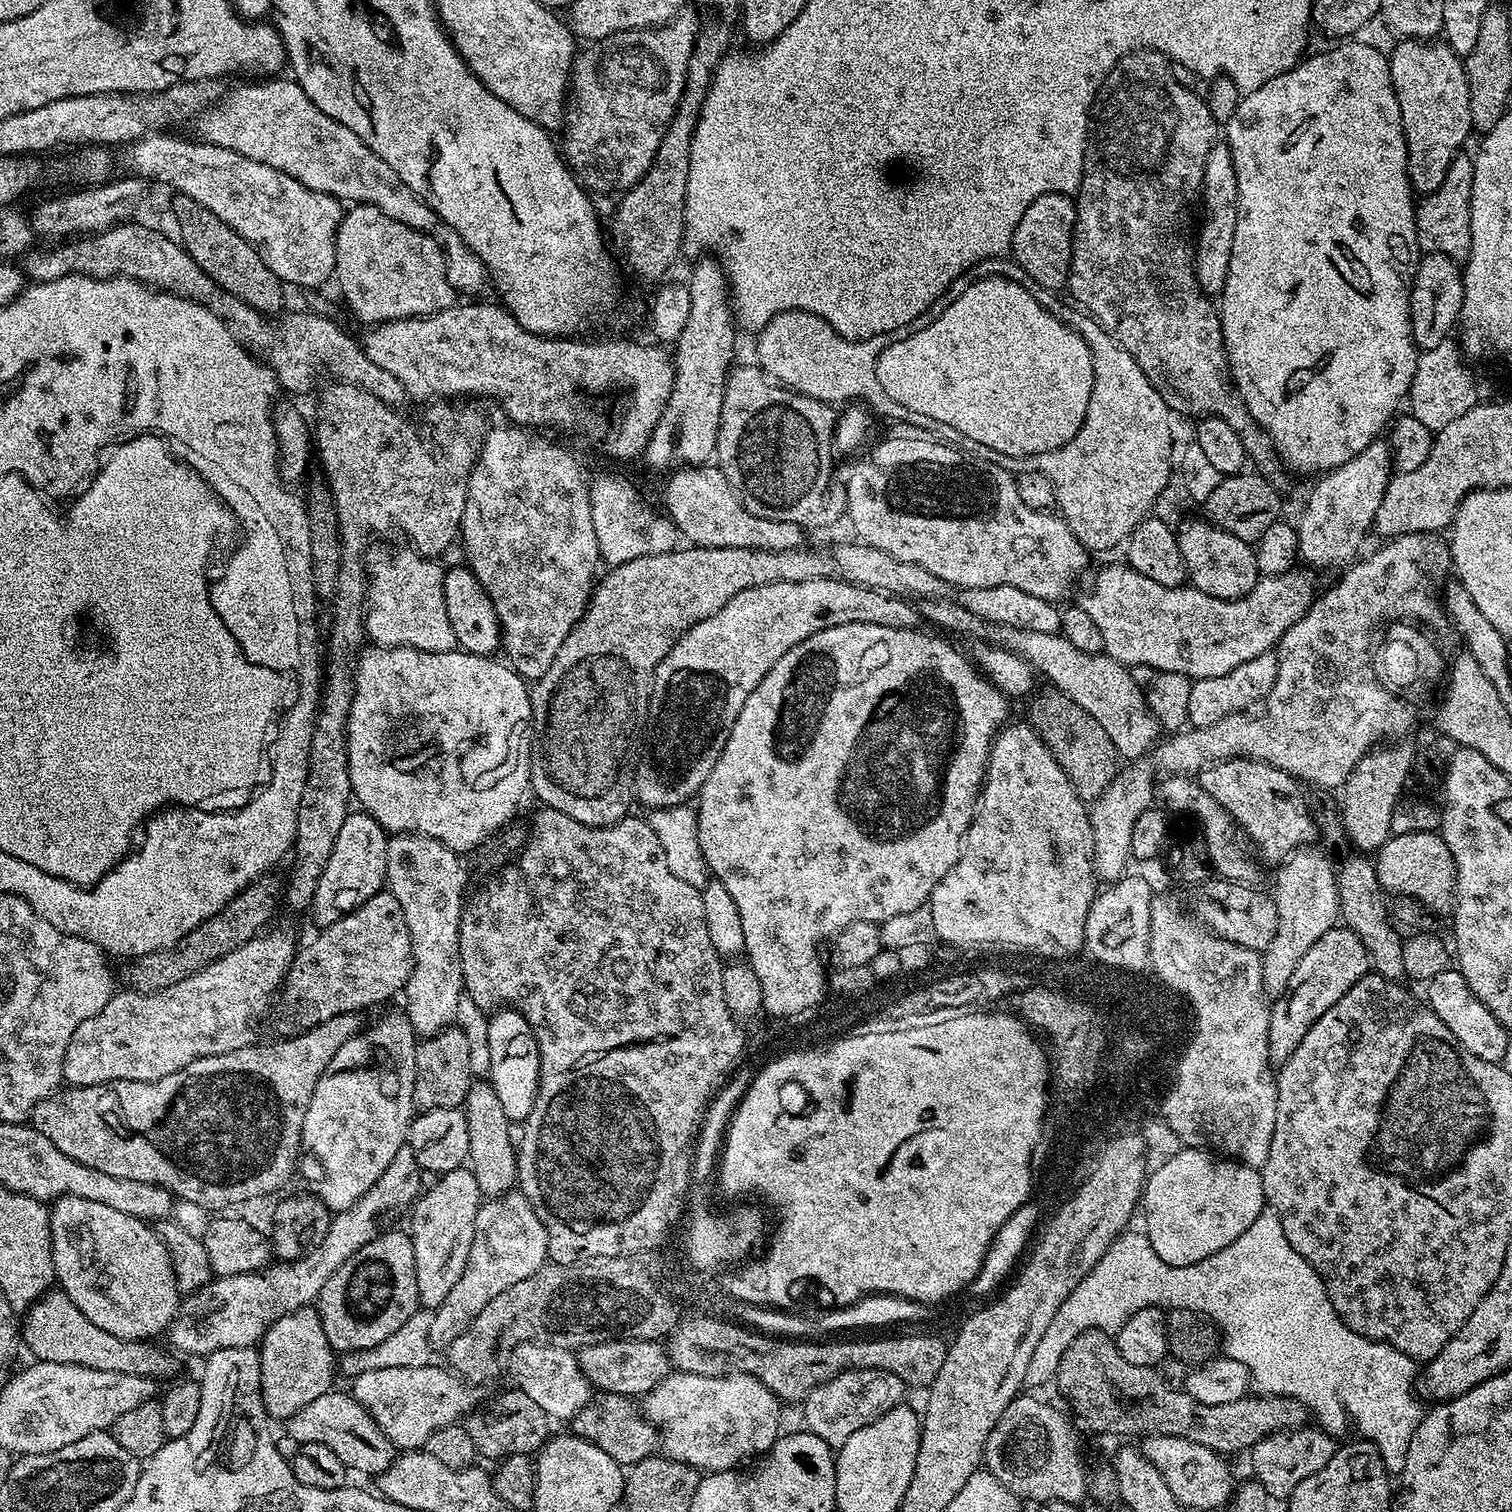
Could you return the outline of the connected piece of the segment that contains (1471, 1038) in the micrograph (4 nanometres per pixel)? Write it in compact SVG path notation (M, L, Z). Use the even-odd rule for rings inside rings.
M1449 968L1442 974L1436 975L1427 983L1427 1003L1432 1012L1440 1017L1443 1024L1458 1038L1464 1048L1470 1050L1483 1061L1501 1063L1510 1043L1510 1034L1493 1016L1493 1012L1486 1009L1482 1002L1470 990L1469 984L1459 972L1459 969Z

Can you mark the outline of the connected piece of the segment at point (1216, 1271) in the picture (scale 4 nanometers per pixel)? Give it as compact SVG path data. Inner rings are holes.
M1265 1206L1258 1218L1254 1218L1249 1228L1242 1230L1230 1246L1190 1266L1170 1266L1162 1262L1162 1258L1154 1254L1154 1246L1150 1246L1147 1235L1140 1230L1132 1231L1117 1236L1094 1270L1090 1270L1090 1274L1082 1278L1082 1282L1078 1282L1075 1290L1064 1299L1062 1306L1058 1306L1058 1314L1054 1314L1049 1328L1042 1333L1038 1347L1030 1357L1030 1366L1026 1366L1024 1382L1029 1389L1047 1380L1049 1383L1055 1377L1066 1346L1070 1346L1078 1334L1092 1328L1115 1334L1131 1316L1138 1314L1138 1310L1185 1308L1216 1325L1223 1355L1246 1366L1251 1387L1259 1395L1285 1396L1302 1402L1320 1431L1333 1438L1370 1440L1380 1452L1389 1473L1399 1474L1402 1471L1406 1466L1406 1450L1410 1450L1410 1438L1414 1438L1414 1430L1418 1430L1422 1415L1416 1391L1417 1361L1394 1350L1389 1344L1350 1330L1350 1326L1338 1318L1322 1278L1318 1278L1314 1266L1310 1266L1310 1262L1295 1252L1290 1242L1286 1242L1282 1222L1278 1222L1278 1214L1273 1208Z

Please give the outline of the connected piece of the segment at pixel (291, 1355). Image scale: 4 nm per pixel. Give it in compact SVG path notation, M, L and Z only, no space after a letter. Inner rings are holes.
M315 1307L299 1308L278 1318L264 1332L258 1351L264 1408L273 1421L286 1422L310 1406L314 1398L322 1398L322 1394L333 1391L332 1379L338 1376L338 1356L332 1351L322 1318Z

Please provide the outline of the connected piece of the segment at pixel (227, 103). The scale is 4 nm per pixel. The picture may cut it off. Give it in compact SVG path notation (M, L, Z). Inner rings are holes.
M264 78L261 84L246 84L242 88L232 88L217 104L205 107L195 113L195 135L203 143L222 146L242 154L246 158L254 158L254 162L262 162L266 166L274 166L276 170L282 170L302 182L304 186L330 194L341 201L356 200L357 205L374 208L376 211L394 218L399 224L406 224L411 228L425 234L435 233L438 228L436 211L427 204L402 178L398 178L398 170L382 162L350 126L346 126L341 120L327 116L306 96L306 90L298 86L295 79L276 80L280 78Z

